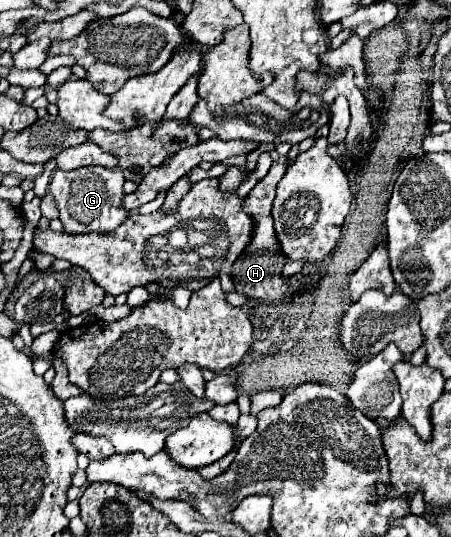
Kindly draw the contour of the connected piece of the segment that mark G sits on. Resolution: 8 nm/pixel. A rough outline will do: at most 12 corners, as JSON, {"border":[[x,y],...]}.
{"border":[[121,167],[57,169],[49,193],[65,233],[127,219]]}

